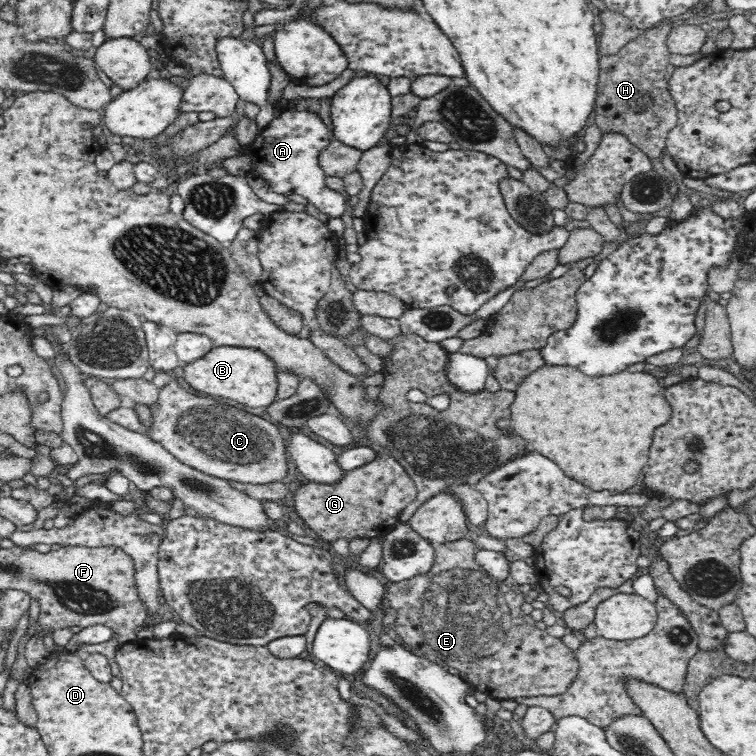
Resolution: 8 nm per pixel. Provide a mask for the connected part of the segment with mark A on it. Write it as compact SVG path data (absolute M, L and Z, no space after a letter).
M288 106L262 128L251 144L241 145L239 154L251 157L252 167L248 174L262 178L273 192L284 196L296 193L307 198L322 214L339 218L347 209L344 197L326 184L327 174L319 163L320 154L330 142L328 126L316 111Z

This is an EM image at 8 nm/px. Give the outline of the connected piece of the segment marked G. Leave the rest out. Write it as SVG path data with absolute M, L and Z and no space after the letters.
M376 452L376 456L370 462L345 472L340 480L332 484L309 481L292 493L296 514L316 533L326 547L340 538L344 538L349 543L354 538L373 539L387 535L400 522L400 513L416 498L417 494L416 485L404 467L388 453L381 452Z

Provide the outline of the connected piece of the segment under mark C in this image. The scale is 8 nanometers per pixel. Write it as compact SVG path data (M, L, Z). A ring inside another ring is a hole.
M173 377L162 388L158 388L156 402L147 405L153 420L151 425L146 427L145 435L160 443L180 462L208 476L227 481L266 484L284 478L288 472L286 449L284 438L280 437L280 426L272 425L268 418L247 413L240 409L240 406L232 406L232 402L220 402L220 398L192 394Z

